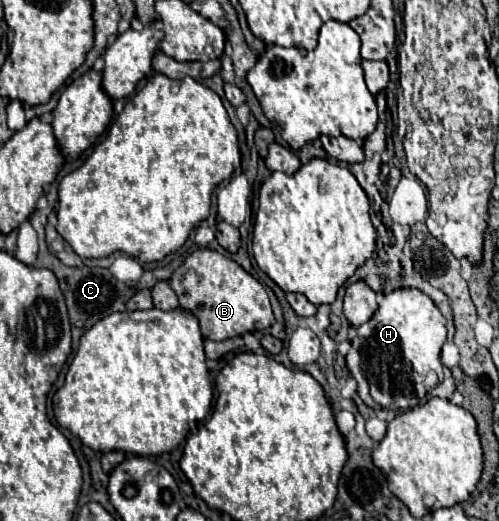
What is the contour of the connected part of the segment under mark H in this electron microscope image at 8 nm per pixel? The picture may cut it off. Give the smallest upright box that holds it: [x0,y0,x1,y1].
[351,288,447,410]

